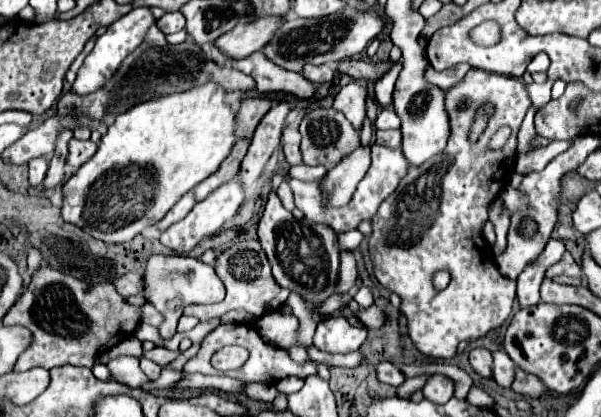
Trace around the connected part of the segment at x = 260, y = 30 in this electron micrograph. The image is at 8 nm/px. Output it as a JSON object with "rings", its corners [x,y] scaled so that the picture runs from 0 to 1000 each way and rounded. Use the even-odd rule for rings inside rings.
{"rings":[[[466,38],[423,43],[419,53],[409,53],[369,82],[369,91],[356,101],[356,110],[363,110],[383,139],[409,139],[419,125],[436,120],[453,96],[459,72],[473,58],[473,48],[476,43]]]}

